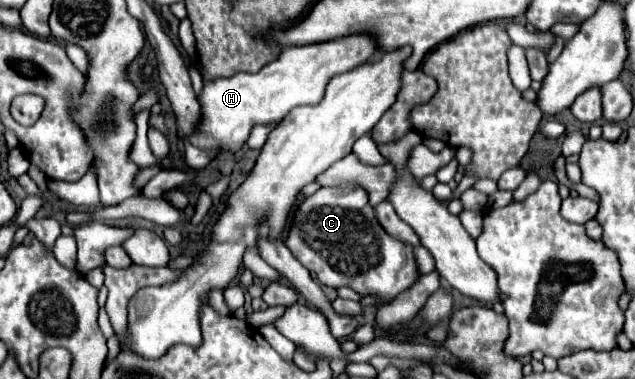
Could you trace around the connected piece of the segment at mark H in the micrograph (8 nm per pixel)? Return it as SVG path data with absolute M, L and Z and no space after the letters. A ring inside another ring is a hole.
M358 34L318 44L284 48L276 60L268 62L254 74L242 72L232 78L204 78L202 92L198 94L200 108L204 108L204 124L200 124L200 128L196 128L196 136L192 136L194 146L236 154L246 144L254 126L276 124L296 106L318 104L324 98L326 84L332 76L364 64L374 52L374 40Z

